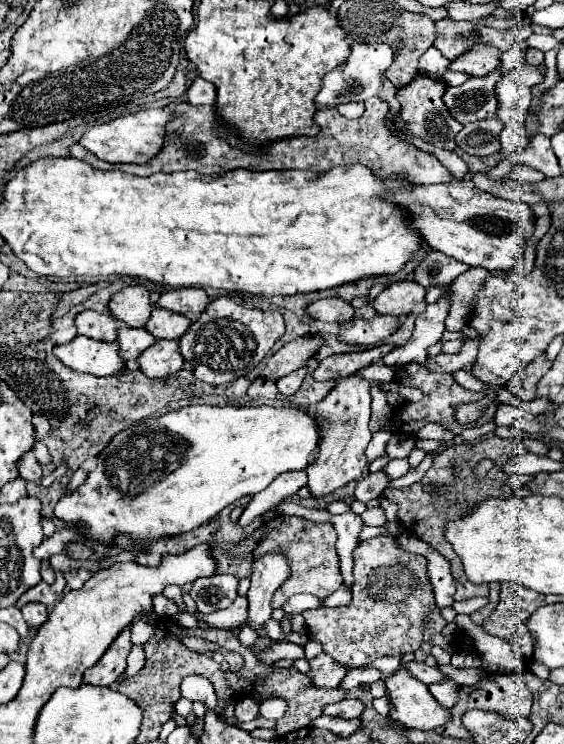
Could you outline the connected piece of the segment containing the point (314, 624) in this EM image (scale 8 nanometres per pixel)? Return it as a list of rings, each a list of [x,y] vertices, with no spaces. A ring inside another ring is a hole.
[[[380,535],[362,541],[354,549],[354,595],[350,605],[334,609],[310,609],[304,611],[302,617],[306,621],[308,639],[320,641],[324,653],[334,657],[342,665],[364,667],[382,655],[400,657],[402,653],[416,651],[422,645],[422,625],[434,605],[434,591],[430,579],[426,577],[426,559],[422,555],[400,549],[394,537]]]

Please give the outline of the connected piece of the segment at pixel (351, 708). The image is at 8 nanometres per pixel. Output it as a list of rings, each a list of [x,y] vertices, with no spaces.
[[[344,699],[332,705],[324,707],[324,715],[334,715],[334,717],[344,717],[344,719],[354,719],[360,717],[364,711],[364,703],[360,699]]]

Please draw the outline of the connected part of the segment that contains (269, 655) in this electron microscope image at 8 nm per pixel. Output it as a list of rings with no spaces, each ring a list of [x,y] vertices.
[[[288,641],[274,643],[268,649],[258,651],[256,659],[260,663],[266,663],[266,665],[270,665],[276,659],[304,659],[304,647],[296,645],[296,643],[288,643]]]

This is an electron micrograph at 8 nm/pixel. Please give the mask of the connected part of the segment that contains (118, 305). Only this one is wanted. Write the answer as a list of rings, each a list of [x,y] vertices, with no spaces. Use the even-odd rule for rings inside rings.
[[[136,285],[136,287],[124,287],[116,295],[112,295],[108,309],[116,319],[124,321],[128,327],[144,327],[146,321],[150,319],[154,305],[150,301],[148,289]]]

